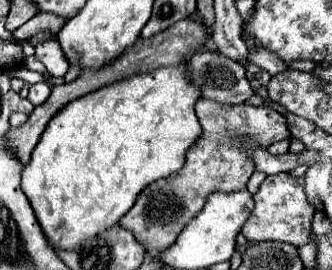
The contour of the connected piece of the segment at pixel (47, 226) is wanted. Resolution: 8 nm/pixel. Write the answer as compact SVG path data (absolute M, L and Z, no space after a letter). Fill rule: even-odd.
M183 62L177 68L157 68L151 74L113 82L81 100L69 102L49 122L21 174L21 188L31 202L47 242L55 250L75 250L87 240L99 238L101 232L107 232L107 228L119 222L147 184L183 166L185 150L201 136L201 124L193 110L201 94L199 88L187 82L185 70L187 66Z

